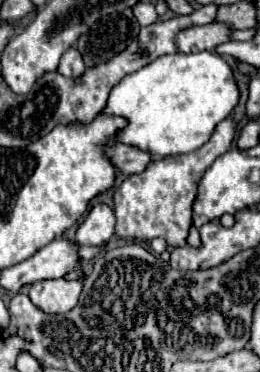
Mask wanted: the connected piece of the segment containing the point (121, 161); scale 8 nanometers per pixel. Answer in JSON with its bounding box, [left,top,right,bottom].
[106,143,152,175]

